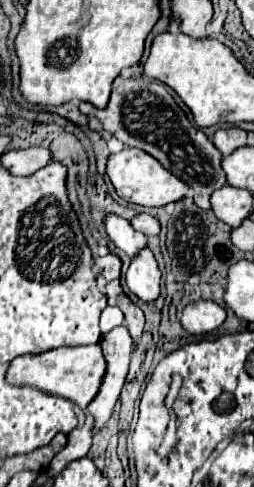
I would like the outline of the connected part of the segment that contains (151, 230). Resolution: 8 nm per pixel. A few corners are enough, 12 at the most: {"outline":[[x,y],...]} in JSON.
{"outline":[[136,214],[130,220],[134,230],[158,236],[158,220],[150,214]]}

